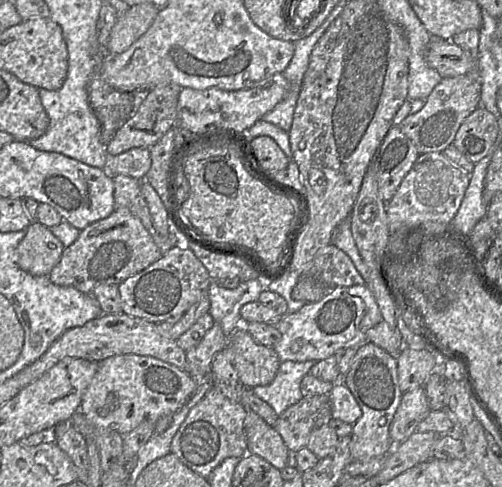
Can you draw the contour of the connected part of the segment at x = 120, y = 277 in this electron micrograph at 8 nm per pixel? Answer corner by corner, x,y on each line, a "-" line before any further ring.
117,207
110,216
80,231
76,241
65,247
49,279
60,286
70,286
85,294
92,294
102,285
119,285
143,271
162,256
152,235
127,208

